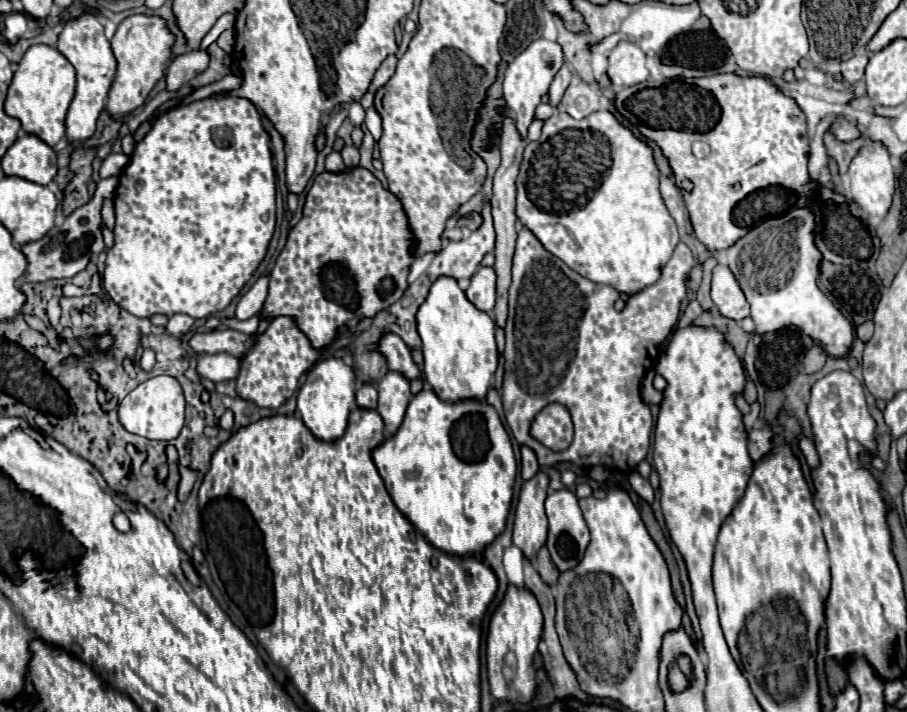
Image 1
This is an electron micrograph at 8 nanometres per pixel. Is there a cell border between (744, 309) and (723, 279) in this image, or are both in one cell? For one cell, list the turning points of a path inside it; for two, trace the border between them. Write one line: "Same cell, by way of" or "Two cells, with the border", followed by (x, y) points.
Same cell, by way of (739, 312)

